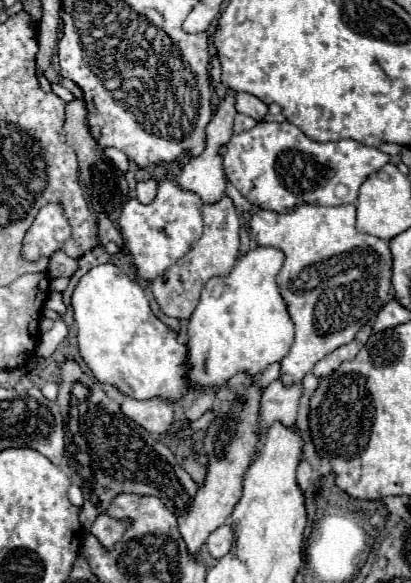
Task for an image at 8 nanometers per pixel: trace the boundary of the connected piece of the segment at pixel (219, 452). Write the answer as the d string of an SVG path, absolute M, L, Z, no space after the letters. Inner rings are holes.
M238 373L228 381L224 389L218 389L216 393L216 403L212 409L218 415L214 423L206 429L206 437L204 437L204 449L210 459L208 477L206 477L206 483L198 489L192 509L178 525L178 531L192 559L198 559L198 551L206 543L208 535L226 523L226 519L232 515L232 509L240 501L242 479L252 461L252 455L256 453L256 443L258 443L256 419L260 411L262 391L252 383L254 383L252 377L248 377L246 373Z

